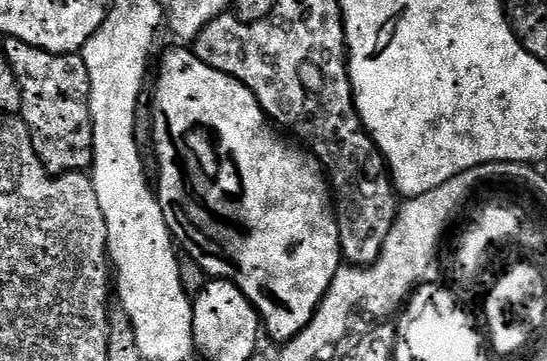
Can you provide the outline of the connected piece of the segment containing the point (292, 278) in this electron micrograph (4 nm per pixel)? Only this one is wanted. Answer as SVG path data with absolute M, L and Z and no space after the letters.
M176 46L173 50L165 52L164 59L160 62L160 79L156 82L156 90L154 89L154 106L158 111L152 115L152 142L154 147L156 146L156 162L160 165L158 197L173 239L185 238L186 241L193 242L196 247L191 247L190 253L200 263L204 273L213 279L234 283L247 296L260 316L267 337L269 334L277 344L291 341L310 324L310 320L316 315L316 309L319 308L321 300L326 296L334 276L340 271L342 265L340 223L336 221L334 195L324 167L307 149L299 145L291 146L287 142L289 139L270 121L261 99L247 82L239 78L231 78L229 74L210 68L210 64L202 61L191 49L183 50L182 47Z

